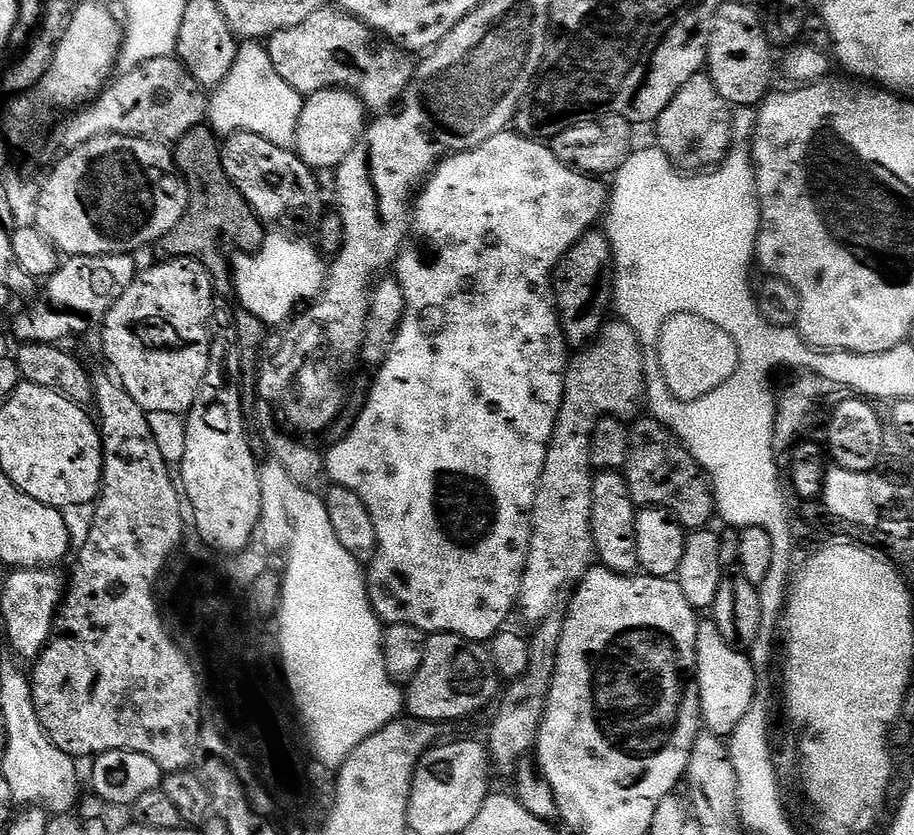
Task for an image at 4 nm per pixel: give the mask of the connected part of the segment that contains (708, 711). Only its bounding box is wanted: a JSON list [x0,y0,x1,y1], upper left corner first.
[696,619,758,738]

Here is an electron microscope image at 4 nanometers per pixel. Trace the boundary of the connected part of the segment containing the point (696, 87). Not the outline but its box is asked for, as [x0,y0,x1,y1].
[655,74,734,174]

